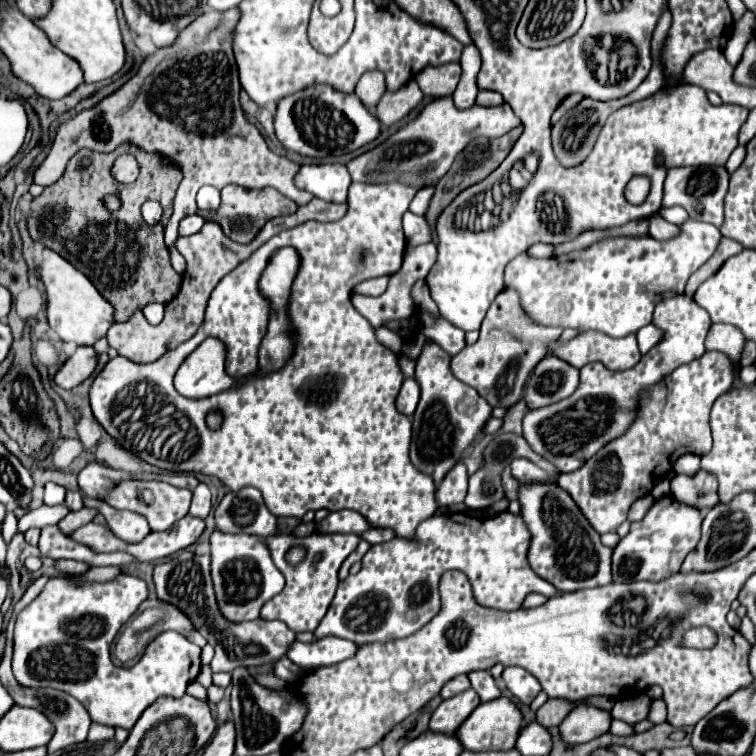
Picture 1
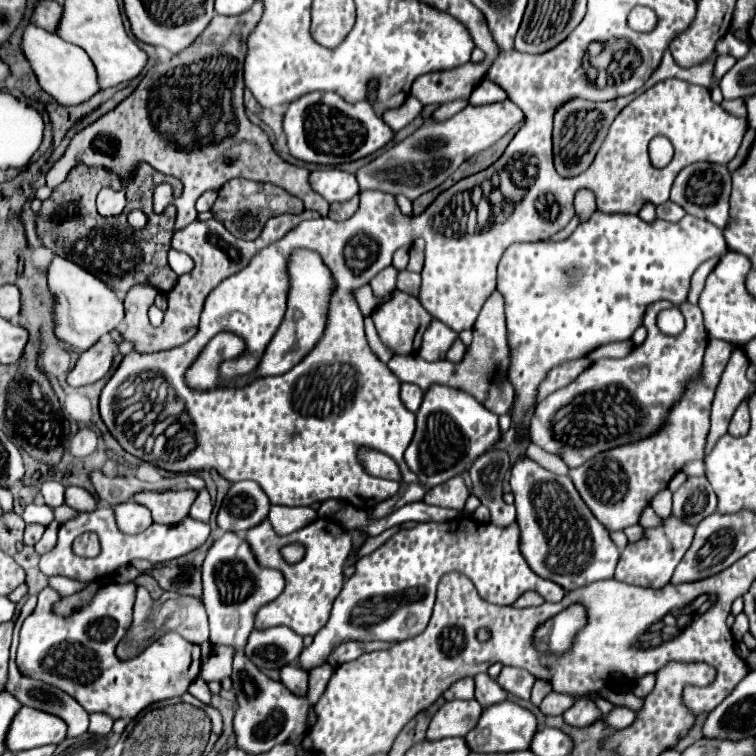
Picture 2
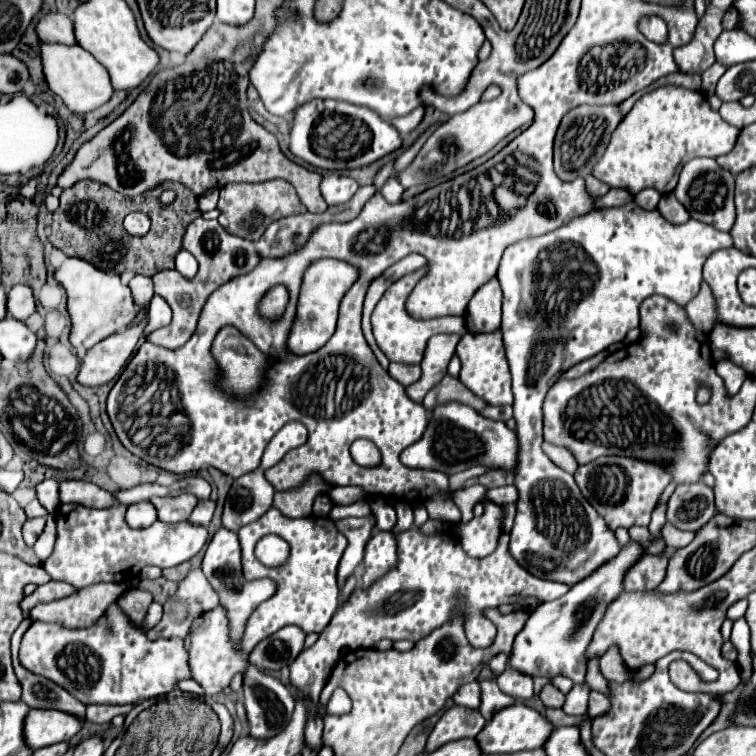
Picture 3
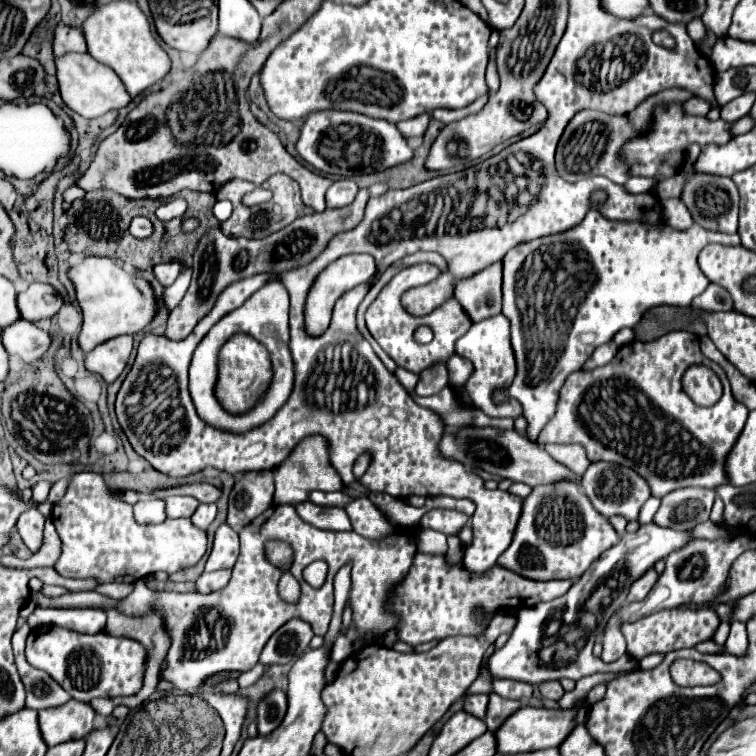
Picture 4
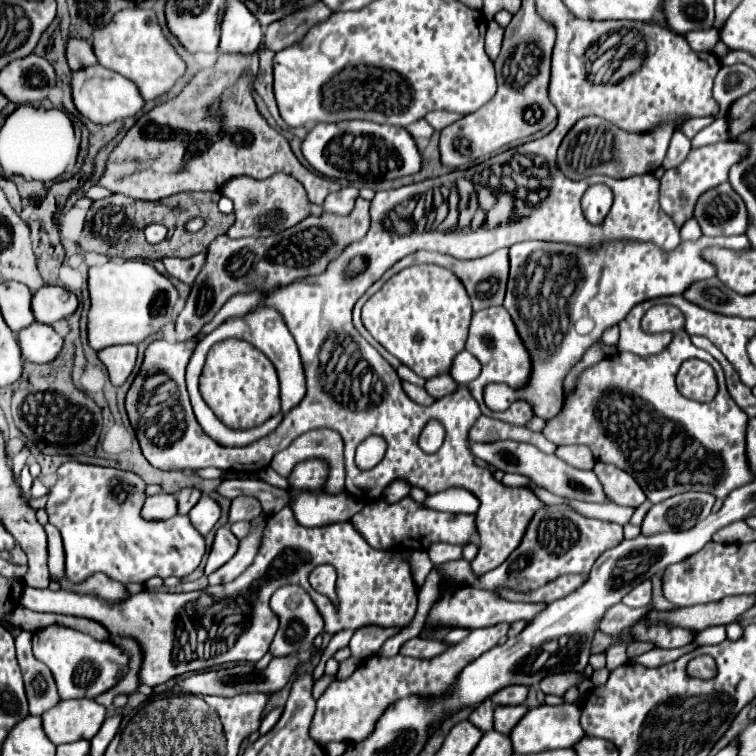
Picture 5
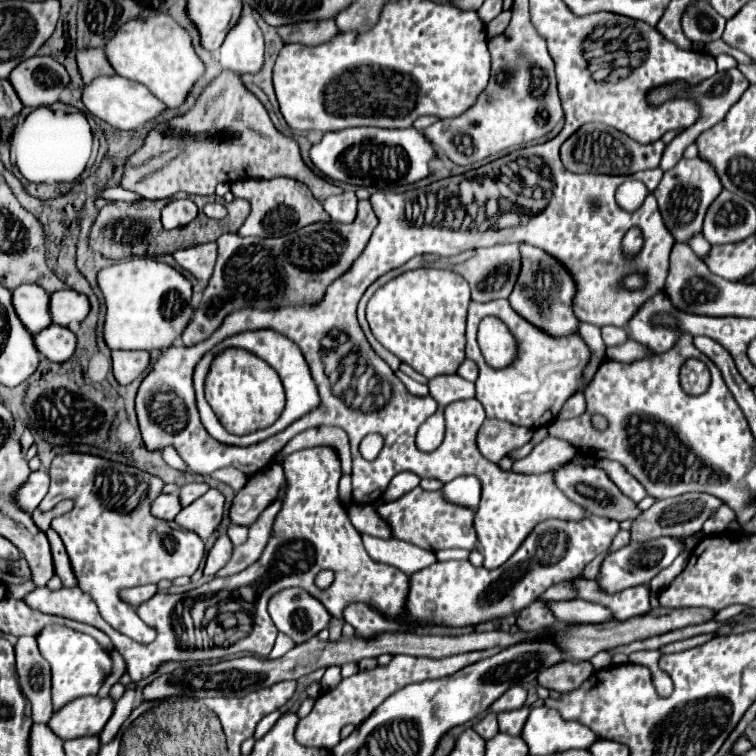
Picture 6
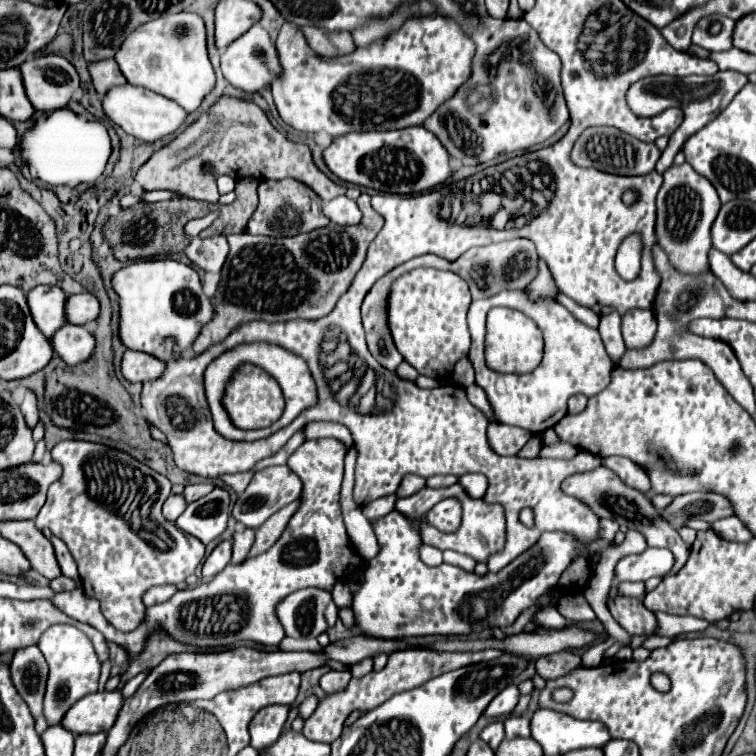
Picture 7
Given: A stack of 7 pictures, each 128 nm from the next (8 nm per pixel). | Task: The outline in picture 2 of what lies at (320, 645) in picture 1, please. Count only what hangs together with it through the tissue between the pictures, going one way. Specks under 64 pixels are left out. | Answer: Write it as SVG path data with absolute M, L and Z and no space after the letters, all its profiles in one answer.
M382 641L366 642L366 644L364 644L364 642L346 642L346 644L340 644L340 646L330 654L328 662L336 668L338 664L342 664L342 662L346 662L346 660L354 660L354 658L358 658L358 656L364 654L364 652L388 649L389 647L390 643Z

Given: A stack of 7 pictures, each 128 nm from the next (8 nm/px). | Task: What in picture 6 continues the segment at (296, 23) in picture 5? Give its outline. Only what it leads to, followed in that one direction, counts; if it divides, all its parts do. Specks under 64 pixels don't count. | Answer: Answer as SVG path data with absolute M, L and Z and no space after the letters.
M320 20L320 22L300 22L280 26L278 34L284 42L298 42L304 46L320 46L340 34L334 20Z

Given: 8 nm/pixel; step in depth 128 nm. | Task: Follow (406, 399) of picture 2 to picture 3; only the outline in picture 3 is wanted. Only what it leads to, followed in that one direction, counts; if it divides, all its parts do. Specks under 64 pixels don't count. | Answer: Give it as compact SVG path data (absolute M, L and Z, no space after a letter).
M438 334L428 340L426 354L420 364L422 376L418 382L414 382L406 388L406 394L414 402L422 402L424 396L432 390L432 386L438 384L446 376L446 368L448 368L450 358L454 356L454 348L456 348L458 340L460 340L460 336L446 336L446 334Z

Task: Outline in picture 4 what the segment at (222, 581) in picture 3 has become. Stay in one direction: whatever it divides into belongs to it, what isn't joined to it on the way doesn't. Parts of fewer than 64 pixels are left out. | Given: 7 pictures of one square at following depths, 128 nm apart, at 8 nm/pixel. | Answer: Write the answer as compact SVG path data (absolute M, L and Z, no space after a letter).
M222 524L216 530L214 536L214 546L206 562L206 572L212 570L222 570L222 568L232 568L238 558L238 532L232 530L228 524Z

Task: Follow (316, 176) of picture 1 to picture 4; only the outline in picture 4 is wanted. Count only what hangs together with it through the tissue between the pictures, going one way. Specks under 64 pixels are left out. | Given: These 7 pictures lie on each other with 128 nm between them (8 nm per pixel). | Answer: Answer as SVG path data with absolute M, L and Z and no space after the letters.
M350 178L336 180L326 192L326 206L328 208L348 206L356 198L356 192L358 192L358 186L354 180L350 180Z

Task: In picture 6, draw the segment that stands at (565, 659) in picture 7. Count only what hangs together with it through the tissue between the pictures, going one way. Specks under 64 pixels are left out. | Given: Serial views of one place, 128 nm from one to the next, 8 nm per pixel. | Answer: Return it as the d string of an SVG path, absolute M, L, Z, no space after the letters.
M562 660L552 668L544 668L544 672L540 672L538 676L538 684L548 690L568 692L578 688L588 676L592 676L592 672L594 672L594 666L590 662Z

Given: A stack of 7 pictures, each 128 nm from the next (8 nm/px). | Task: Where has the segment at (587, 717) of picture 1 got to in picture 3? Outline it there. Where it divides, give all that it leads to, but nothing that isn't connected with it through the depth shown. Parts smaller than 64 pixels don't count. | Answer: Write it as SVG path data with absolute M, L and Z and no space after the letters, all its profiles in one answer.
M574 684L574 688L566 694L566 702L562 706L562 710L566 714L574 714L574 716L584 716L588 710L588 694L590 694L590 686L584 684Z

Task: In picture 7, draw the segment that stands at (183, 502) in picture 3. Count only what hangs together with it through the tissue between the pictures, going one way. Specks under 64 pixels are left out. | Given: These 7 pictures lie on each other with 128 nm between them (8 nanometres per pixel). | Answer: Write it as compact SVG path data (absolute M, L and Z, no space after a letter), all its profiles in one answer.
M212 482L188 484L188 486L186 486L186 490L184 490L184 498L186 498L188 502L194 502L194 500L198 500L198 498L206 496L206 494L208 494L208 492L212 492L212 490L214 490L214 484L212 484Z

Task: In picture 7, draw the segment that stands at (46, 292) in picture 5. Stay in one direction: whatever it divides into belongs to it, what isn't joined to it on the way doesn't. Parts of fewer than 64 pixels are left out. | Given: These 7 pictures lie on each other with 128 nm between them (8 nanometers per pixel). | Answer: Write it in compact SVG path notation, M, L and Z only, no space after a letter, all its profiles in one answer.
M82 292L68 296L66 302L66 318L70 324L90 324L100 314L100 302L94 294Z

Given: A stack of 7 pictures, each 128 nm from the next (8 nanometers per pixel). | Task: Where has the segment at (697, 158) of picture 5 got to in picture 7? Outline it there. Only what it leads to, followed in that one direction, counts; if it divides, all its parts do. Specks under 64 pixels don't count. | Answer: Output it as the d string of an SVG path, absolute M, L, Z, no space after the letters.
M690 164L672 166L664 172L664 184L656 198L656 240L668 254L670 264L682 274L710 272L708 252L712 248L712 224L720 212L716 188Z

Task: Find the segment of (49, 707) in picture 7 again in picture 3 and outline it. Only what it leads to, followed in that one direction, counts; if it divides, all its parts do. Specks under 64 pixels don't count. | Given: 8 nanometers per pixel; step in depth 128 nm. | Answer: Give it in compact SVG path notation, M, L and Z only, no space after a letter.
M116 602L104 612L104 616L90 628L70 630L60 624L32 622L26 630L20 646L20 662L34 674L40 674L62 688L68 688L72 696L76 696L82 704L138 704L146 698L164 696L174 690L176 682L182 678L190 678L188 654L184 650L182 638L170 640L148 640L144 636L144 628L136 628L128 616L116 608Z

